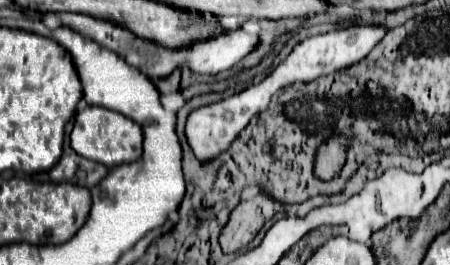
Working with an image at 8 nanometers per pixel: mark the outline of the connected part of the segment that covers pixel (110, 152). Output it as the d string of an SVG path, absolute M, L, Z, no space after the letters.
M86 106L84 110L76 112L70 140L72 140L70 146L80 156L102 162L108 168L136 162L142 156L142 128L134 120L126 118L124 114L118 114L100 106Z

